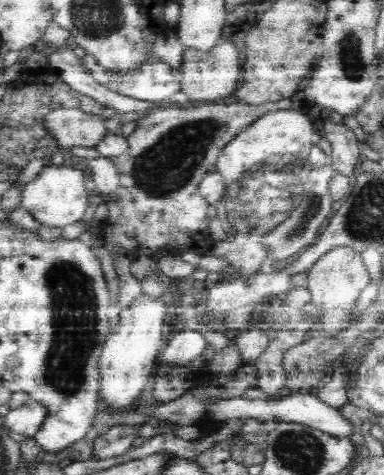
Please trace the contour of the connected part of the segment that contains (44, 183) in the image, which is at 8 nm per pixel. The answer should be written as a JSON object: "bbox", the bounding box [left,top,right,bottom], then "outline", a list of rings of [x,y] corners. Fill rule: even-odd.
{"bbox":[20,166,90,230],"outline":[[[44,166],[44,170],[38,174],[36,180],[28,182],[22,190],[22,201],[20,206],[29,214],[34,216],[38,223],[50,227],[59,227],[62,230],[65,226],[79,221],[85,221],[90,216],[85,177],[78,168],[68,166]]]}

